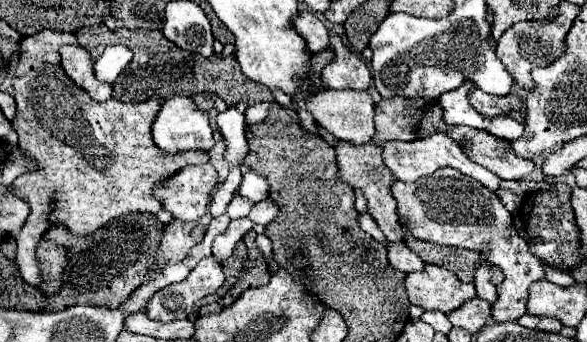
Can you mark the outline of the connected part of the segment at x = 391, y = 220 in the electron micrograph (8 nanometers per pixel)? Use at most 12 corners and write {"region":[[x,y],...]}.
{"region":[[339,141],[339,179],[365,195],[389,243],[403,241],[393,173],[377,143]]}

